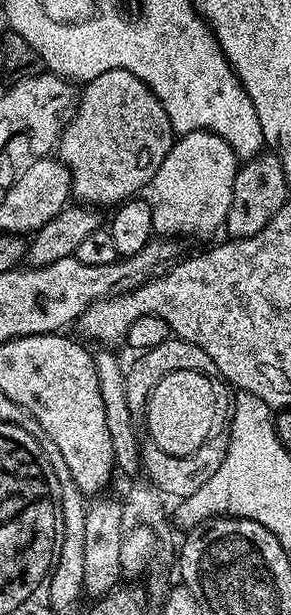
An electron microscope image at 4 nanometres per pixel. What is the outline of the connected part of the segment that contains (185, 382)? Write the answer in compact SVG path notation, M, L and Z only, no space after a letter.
M177 369L154 386L147 399L144 419L153 445L172 456L198 451L215 429L216 390L205 371Z

